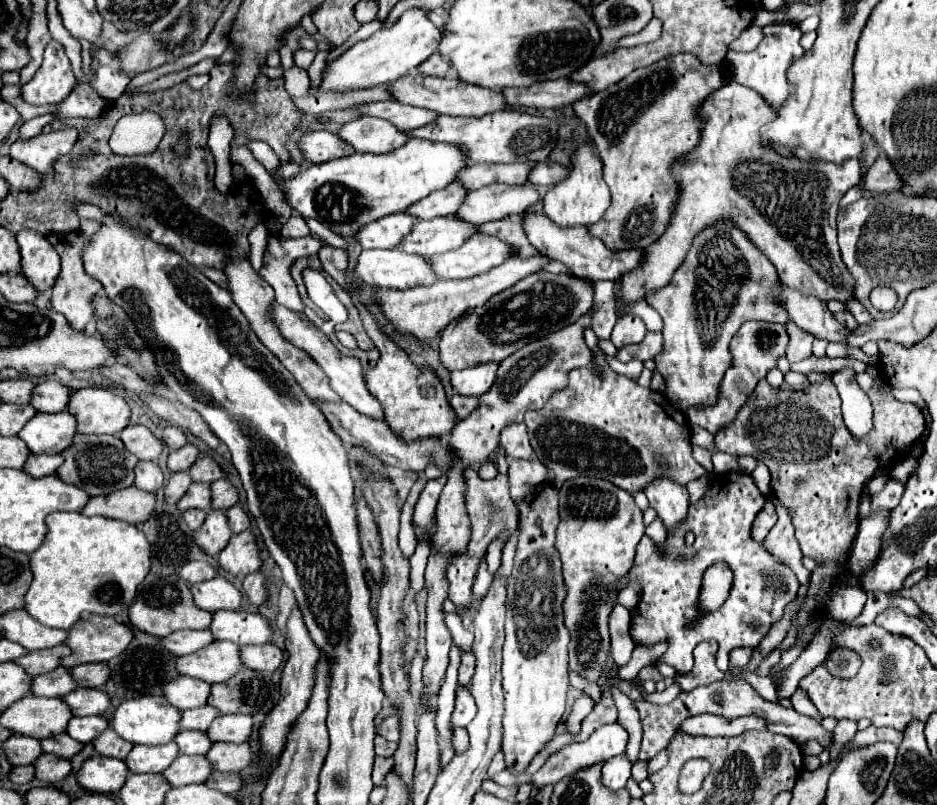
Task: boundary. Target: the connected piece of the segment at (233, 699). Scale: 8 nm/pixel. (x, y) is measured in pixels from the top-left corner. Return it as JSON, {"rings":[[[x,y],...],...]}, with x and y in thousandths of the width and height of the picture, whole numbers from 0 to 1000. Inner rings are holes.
{"rings":[[[258,830],[241,847],[226,850],[222,875],[237,887],[286,887],[292,880],[292,847],[286,837]]]}

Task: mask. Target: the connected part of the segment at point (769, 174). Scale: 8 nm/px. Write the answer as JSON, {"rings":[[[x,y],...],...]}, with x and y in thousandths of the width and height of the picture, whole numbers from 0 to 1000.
{"rings":[[[775,102],[766,109],[766,114],[760,114],[749,134],[749,171],[747,179],[739,189],[732,191],[730,199],[721,201],[717,214],[724,224],[724,253],[719,258],[719,268],[711,283],[711,288],[704,293],[702,301],[694,303],[689,308],[689,328],[681,333],[681,338],[672,338],[672,343],[664,343],[664,375],[657,375],[657,385],[666,378],[685,373],[689,360],[707,358],[715,350],[721,333],[732,320],[739,296],[753,283],[756,278],[762,278],[762,273],[779,271],[783,273],[798,293],[800,298],[820,318],[820,323],[828,330],[832,348],[860,365],[869,365],[875,373],[909,373],[911,370],[911,345],[907,343],[905,333],[899,328],[894,301],[892,301],[892,266],[894,266],[894,251],[896,246],[920,224],[918,201],[916,199],[903,199],[899,206],[884,204],[884,201],[867,201],[860,204],[850,196],[835,196],[826,186],[813,181],[811,176],[811,157],[826,149],[828,137],[822,134],[811,117],[805,112],[788,104],[788,102]]]}

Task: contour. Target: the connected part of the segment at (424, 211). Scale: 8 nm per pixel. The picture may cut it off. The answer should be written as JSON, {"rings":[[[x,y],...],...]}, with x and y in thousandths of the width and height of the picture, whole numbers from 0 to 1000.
{"rings":[[[482,226],[476,234],[446,248],[446,253],[433,258],[433,266],[446,273],[461,273],[463,268],[480,268],[491,258],[495,243],[497,243],[497,234],[493,229]]]}

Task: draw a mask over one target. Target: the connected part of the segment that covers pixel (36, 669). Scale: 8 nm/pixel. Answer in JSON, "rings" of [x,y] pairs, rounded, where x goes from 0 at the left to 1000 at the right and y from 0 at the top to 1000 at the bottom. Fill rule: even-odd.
{"rings":[[[64,800],[60,805],[51,805],[51,807],[38,807],[32,810],[23,817],[19,817],[17,822],[32,837],[32,840],[41,840],[41,837],[51,837],[58,830],[64,827],[64,817],[73,815],[77,807],[70,800]]]}

